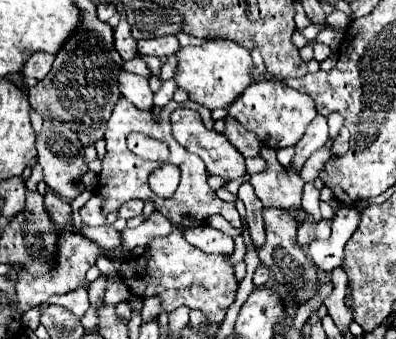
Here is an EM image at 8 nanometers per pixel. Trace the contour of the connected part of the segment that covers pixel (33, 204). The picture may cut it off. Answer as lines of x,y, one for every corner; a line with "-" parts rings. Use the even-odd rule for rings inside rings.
27,192
27,202
25,202
25,210
29,212
37,212
43,208
43,196
39,192

